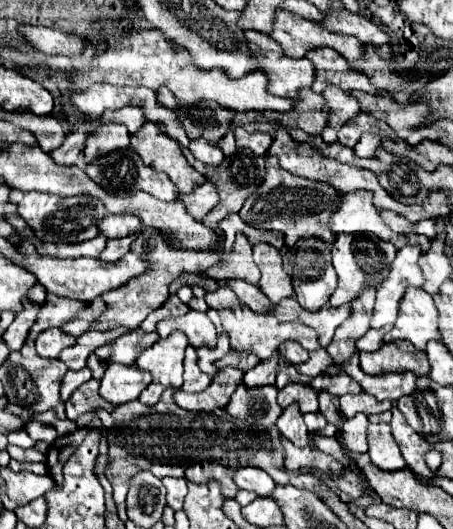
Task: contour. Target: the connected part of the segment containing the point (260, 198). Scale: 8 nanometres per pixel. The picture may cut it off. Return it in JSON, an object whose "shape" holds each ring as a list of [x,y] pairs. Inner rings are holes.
{"shape":[[[265,157],[267,175],[253,195],[247,197],[239,215],[241,219],[259,229],[281,231],[285,235],[285,245],[293,245],[299,237],[319,237],[327,243],[335,241],[335,233],[329,229],[329,221],[335,213],[335,201],[325,201],[323,193],[317,189],[301,187],[301,177],[293,177],[289,171],[281,169],[277,157]]]}

